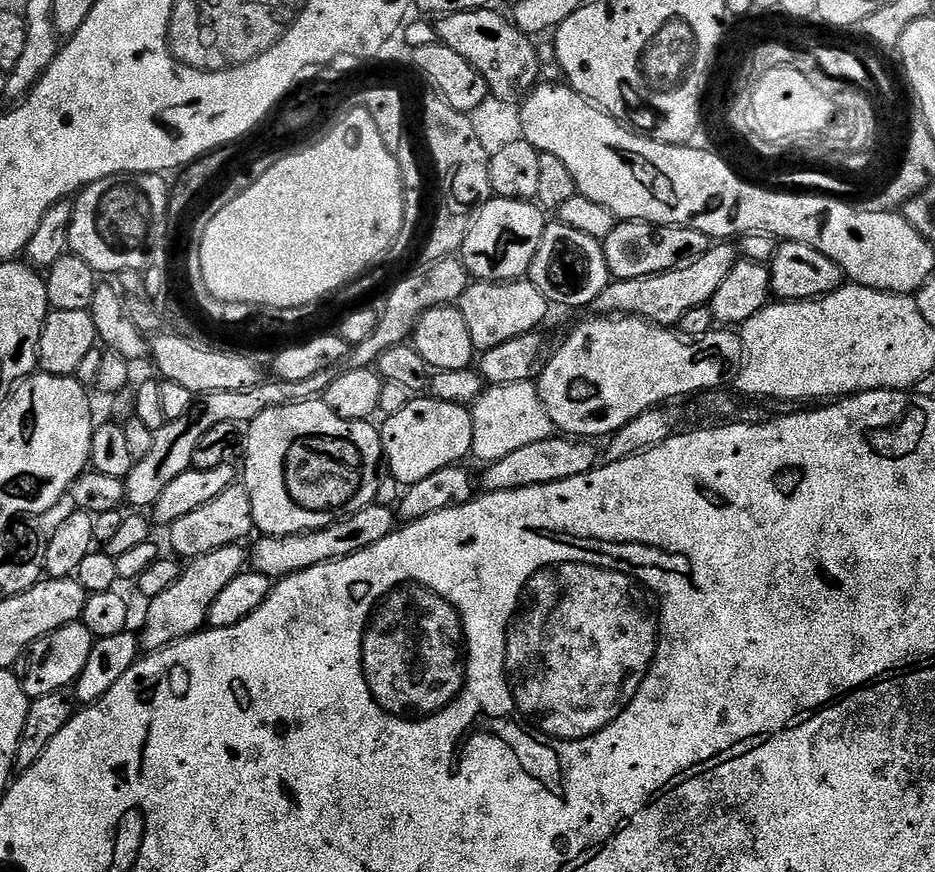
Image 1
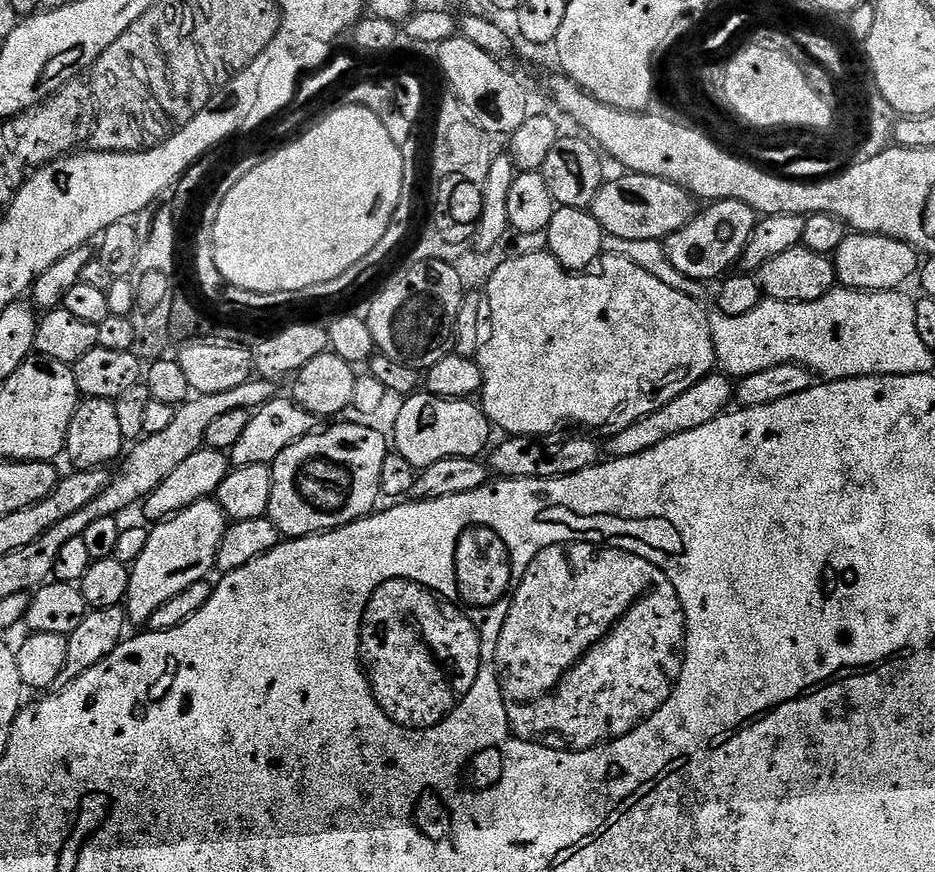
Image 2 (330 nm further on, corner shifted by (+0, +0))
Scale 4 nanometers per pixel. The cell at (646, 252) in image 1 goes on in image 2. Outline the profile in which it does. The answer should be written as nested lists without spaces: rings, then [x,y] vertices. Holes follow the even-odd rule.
[[[717,200],[705,208],[708,208],[705,212],[704,209],[697,211],[690,223],[682,226],[682,230],[674,230],[674,234],[662,241],[666,258],[670,258],[674,270],[678,270],[678,274],[686,274],[686,278],[693,282],[719,281],[725,274],[731,273],[744,255],[758,219],[758,213],[753,208],[737,200]]]

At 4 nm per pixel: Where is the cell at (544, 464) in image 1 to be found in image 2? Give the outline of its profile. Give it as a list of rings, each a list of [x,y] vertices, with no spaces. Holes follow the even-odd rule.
[[[709,374],[702,377],[690,390],[683,392],[674,402],[666,402],[658,410],[654,410],[648,416],[643,416],[641,420],[636,420],[630,426],[619,429],[616,437],[606,444],[606,452],[609,457],[630,458],[634,454],[642,454],[658,442],[666,442],[666,438],[674,438],[674,434],[686,434],[686,430],[698,430],[698,426],[706,426],[714,418],[724,415],[726,409],[734,400],[734,384],[727,375]]]

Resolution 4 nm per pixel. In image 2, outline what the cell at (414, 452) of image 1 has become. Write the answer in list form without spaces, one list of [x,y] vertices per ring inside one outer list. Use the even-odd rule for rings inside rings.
[[[427,390],[407,397],[396,412],[396,425],[392,428],[394,451],[402,454],[402,458],[417,470],[434,466],[434,462],[442,462],[446,458],[479,457],[480,451],[489,447],[488,435],[494,432],[494,428],[489,424],[483,407],[472,403],[476,402],[468,398],[447,400]]]

